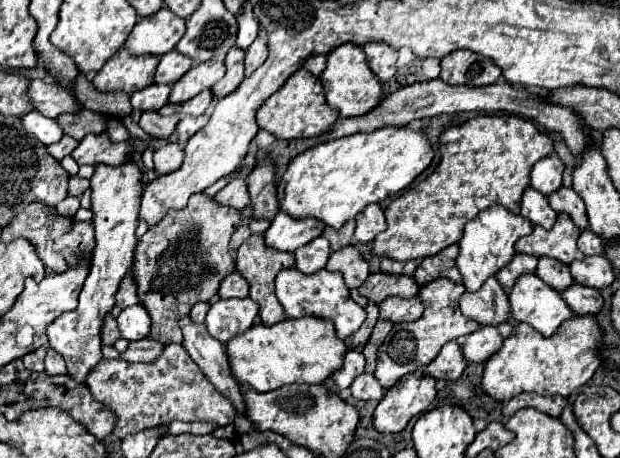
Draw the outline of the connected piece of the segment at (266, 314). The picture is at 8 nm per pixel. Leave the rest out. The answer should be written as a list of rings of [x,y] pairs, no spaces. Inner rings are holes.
[[[251,234],[237,250],[237,272],[243,274],[251,286],[251,294],[249,298],[255,300],[259,304],[259,316],[263,320],[263,324],[277,324],[285,318],[285,312],[281,310],[281,304],[277,302],[275,296],[275,276],[279,270],[283,268],[291,268],[293,262],[293,254],[285,254],[281,250],[269,250],[269,246],[265,246],[265,238],[263,234]]]

